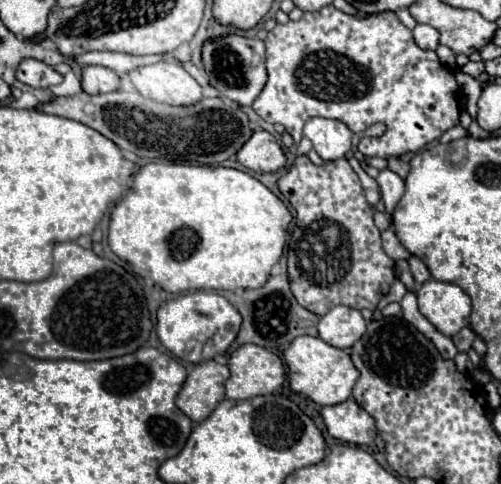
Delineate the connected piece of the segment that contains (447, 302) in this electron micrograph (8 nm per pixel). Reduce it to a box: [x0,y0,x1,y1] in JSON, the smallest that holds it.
[418,280,472,336]

